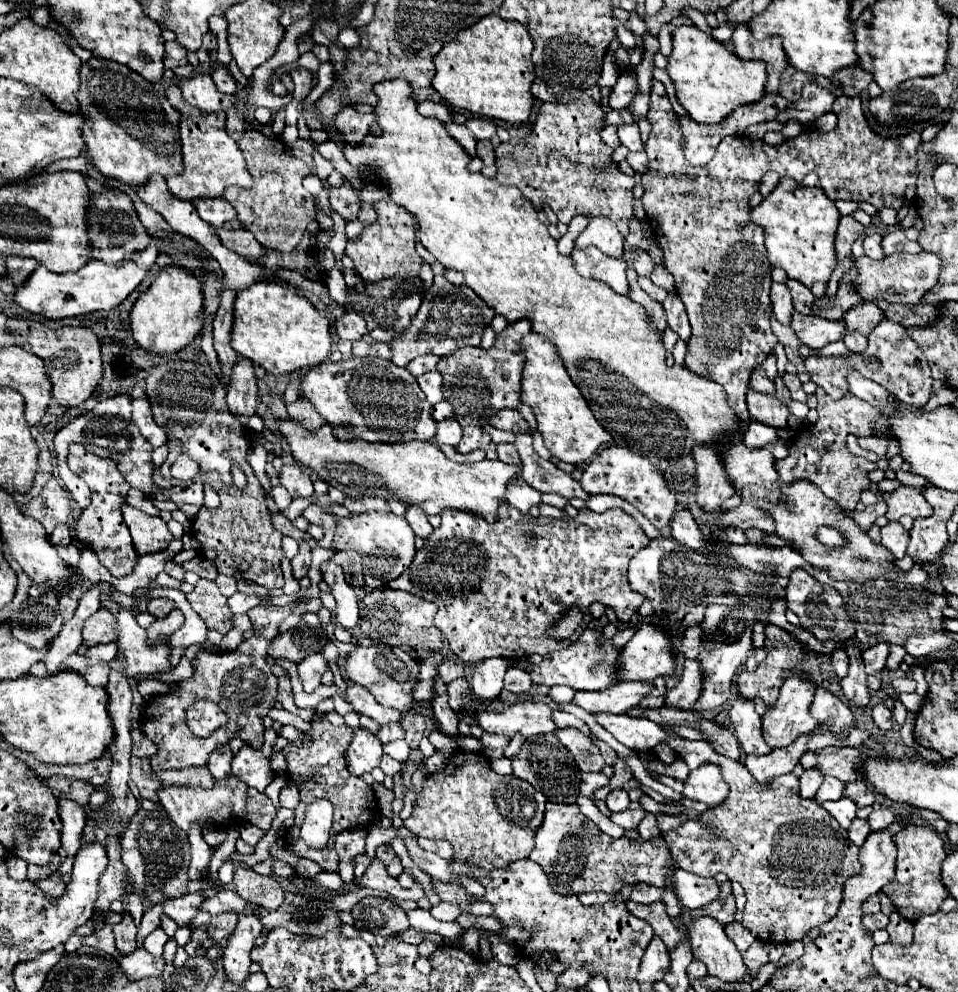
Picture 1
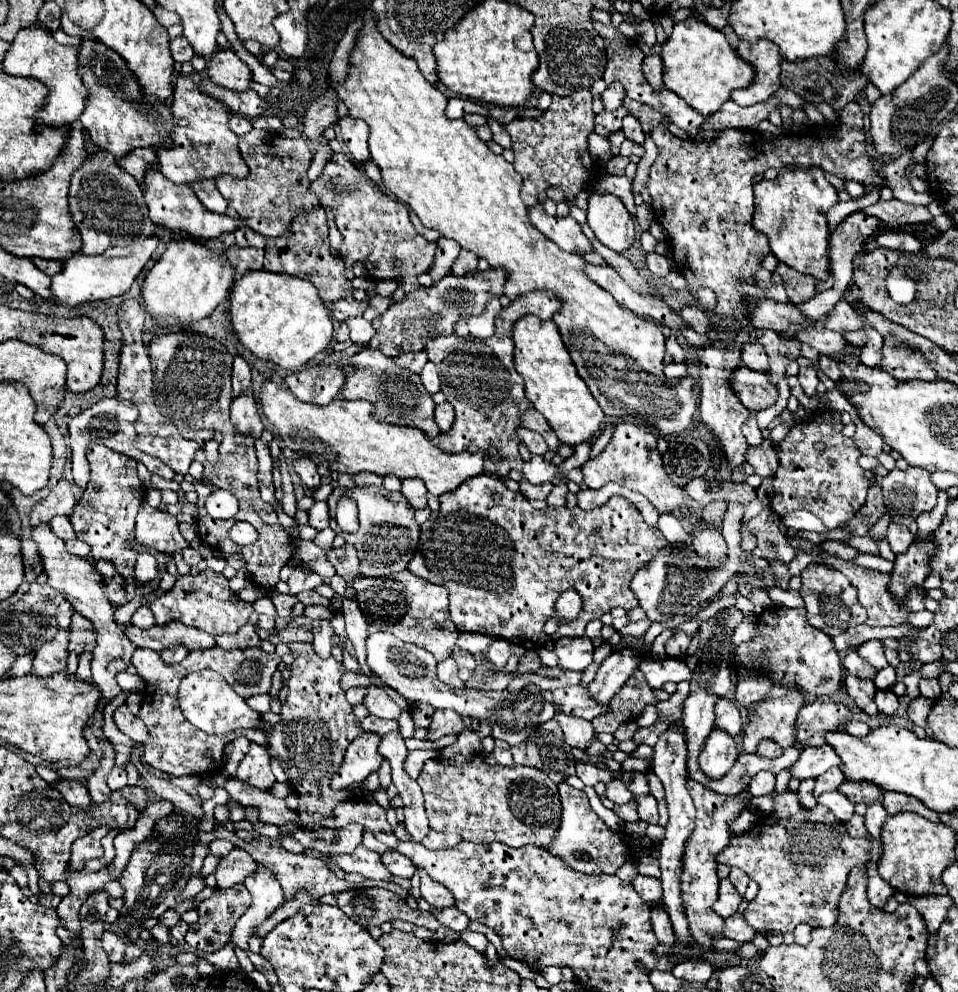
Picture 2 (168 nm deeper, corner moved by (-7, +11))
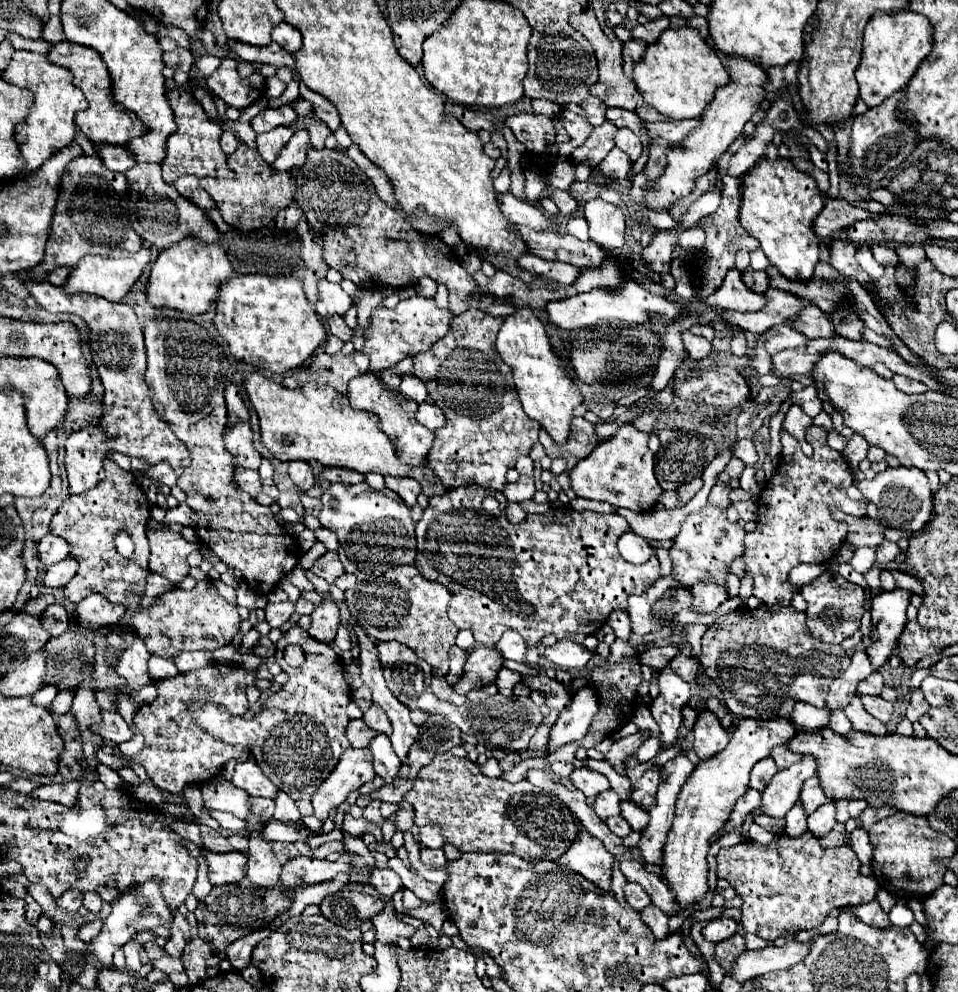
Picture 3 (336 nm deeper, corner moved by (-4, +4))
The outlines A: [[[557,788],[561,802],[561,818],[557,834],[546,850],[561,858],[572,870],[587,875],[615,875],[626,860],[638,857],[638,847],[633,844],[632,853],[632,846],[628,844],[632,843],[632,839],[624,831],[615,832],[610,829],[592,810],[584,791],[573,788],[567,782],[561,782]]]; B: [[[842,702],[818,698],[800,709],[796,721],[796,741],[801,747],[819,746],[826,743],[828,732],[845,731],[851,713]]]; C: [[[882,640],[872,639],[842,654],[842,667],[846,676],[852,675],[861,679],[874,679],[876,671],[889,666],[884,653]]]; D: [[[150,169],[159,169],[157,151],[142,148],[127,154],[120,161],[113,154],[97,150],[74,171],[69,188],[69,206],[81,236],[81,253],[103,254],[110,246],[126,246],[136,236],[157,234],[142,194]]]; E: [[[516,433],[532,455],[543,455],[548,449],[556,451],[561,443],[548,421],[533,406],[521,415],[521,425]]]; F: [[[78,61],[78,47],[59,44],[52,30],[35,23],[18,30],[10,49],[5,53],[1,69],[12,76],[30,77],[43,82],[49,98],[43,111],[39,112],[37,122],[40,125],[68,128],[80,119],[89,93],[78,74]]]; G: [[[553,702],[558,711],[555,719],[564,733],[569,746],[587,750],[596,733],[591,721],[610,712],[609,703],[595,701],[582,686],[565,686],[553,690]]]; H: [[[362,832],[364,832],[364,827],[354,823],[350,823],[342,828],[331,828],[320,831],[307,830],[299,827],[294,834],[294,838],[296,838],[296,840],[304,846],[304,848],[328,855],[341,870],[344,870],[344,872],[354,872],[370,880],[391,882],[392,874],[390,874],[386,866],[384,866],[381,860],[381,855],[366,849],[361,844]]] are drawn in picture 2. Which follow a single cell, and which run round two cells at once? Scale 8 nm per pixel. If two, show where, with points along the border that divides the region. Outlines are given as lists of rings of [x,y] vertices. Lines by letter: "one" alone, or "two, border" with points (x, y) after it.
A: one
B: one
C: two, border (857, 649), (857, 652), (876, 670)
D: two, border (119, 161), (117, 163), (136, 180), (141, 188)
E: two, border (521, 424), (527, 429), (536, 431), (549, 448)
F: one
G: two, border (558, 710), (569, 715), (584, 717), (590, 721)
H: two, border (361, 844), (350, 852), (328, 855)

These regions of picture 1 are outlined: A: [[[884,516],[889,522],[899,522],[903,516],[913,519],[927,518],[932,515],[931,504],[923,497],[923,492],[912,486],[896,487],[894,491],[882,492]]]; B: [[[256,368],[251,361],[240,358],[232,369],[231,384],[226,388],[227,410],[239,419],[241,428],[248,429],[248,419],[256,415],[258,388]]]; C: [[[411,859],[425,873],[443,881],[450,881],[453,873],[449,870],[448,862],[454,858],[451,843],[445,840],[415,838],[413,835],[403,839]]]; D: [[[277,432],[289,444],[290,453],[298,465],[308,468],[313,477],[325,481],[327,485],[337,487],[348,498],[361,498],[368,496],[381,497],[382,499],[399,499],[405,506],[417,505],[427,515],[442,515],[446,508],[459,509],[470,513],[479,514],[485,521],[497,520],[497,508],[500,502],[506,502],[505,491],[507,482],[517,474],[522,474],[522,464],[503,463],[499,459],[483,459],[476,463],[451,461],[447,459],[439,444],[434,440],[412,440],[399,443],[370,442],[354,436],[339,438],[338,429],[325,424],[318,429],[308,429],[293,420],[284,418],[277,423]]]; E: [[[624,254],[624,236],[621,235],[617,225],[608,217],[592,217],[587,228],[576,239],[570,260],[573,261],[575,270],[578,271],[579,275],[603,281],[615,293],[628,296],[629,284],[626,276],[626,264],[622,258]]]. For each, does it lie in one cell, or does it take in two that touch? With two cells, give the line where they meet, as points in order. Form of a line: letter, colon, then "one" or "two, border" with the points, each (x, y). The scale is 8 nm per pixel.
A: one
B: one
C: two, border (418, 838), (417, 843), (423, 849), (438, 854), (447, 862)
D: one
E: two, border (575, 248), (579, 249), (594, 245), (608, 256), (621, 258)

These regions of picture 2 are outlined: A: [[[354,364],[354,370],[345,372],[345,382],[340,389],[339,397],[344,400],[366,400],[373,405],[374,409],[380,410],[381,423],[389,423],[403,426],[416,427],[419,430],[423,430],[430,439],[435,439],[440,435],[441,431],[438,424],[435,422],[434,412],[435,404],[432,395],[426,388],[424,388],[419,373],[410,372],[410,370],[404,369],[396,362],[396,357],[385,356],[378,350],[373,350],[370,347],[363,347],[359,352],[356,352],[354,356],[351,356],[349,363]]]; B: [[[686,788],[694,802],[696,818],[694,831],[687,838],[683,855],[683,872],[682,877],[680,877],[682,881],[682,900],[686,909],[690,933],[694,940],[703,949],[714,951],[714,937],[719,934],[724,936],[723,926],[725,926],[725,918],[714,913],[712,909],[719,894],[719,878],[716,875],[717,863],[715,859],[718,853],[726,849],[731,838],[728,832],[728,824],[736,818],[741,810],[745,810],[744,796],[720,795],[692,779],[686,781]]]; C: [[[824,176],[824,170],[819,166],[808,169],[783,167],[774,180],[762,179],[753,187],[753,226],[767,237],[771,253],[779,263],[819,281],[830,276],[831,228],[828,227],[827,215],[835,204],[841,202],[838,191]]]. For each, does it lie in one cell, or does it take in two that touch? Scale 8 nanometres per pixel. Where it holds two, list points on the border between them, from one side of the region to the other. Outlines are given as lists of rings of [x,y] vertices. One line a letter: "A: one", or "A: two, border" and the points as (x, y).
A: one
B: one
C: one

